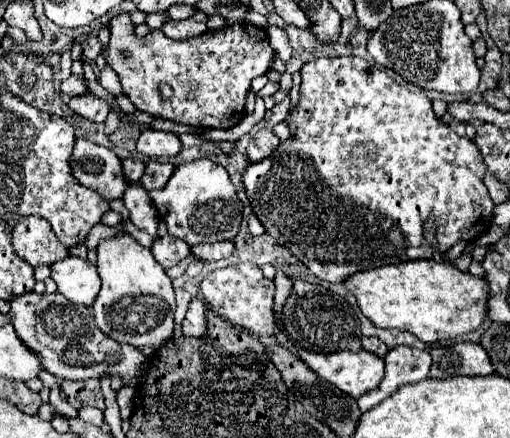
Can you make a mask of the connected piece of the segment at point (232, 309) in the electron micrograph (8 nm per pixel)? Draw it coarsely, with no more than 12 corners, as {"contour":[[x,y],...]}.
{"contour":[[253,263],[213,271],[201,295],[225,321],[271,337],[273,281]]}

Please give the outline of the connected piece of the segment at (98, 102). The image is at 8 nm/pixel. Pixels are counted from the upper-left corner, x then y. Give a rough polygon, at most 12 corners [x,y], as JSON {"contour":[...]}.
{"contour":[[93,93],[71,97],[79,117],[103,123],[109,105]]}

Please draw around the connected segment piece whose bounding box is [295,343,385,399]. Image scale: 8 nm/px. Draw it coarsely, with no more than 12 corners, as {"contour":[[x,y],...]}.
{"contour":[[367,351],[295,353],[351,397],[381,383],[385,361]]}

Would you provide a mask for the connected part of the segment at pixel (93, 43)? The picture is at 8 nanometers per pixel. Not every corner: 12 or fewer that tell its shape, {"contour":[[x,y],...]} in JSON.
{"contour":[[87,37],[81,43],[83,57],[93,61],[101,53],[97,37]]}

